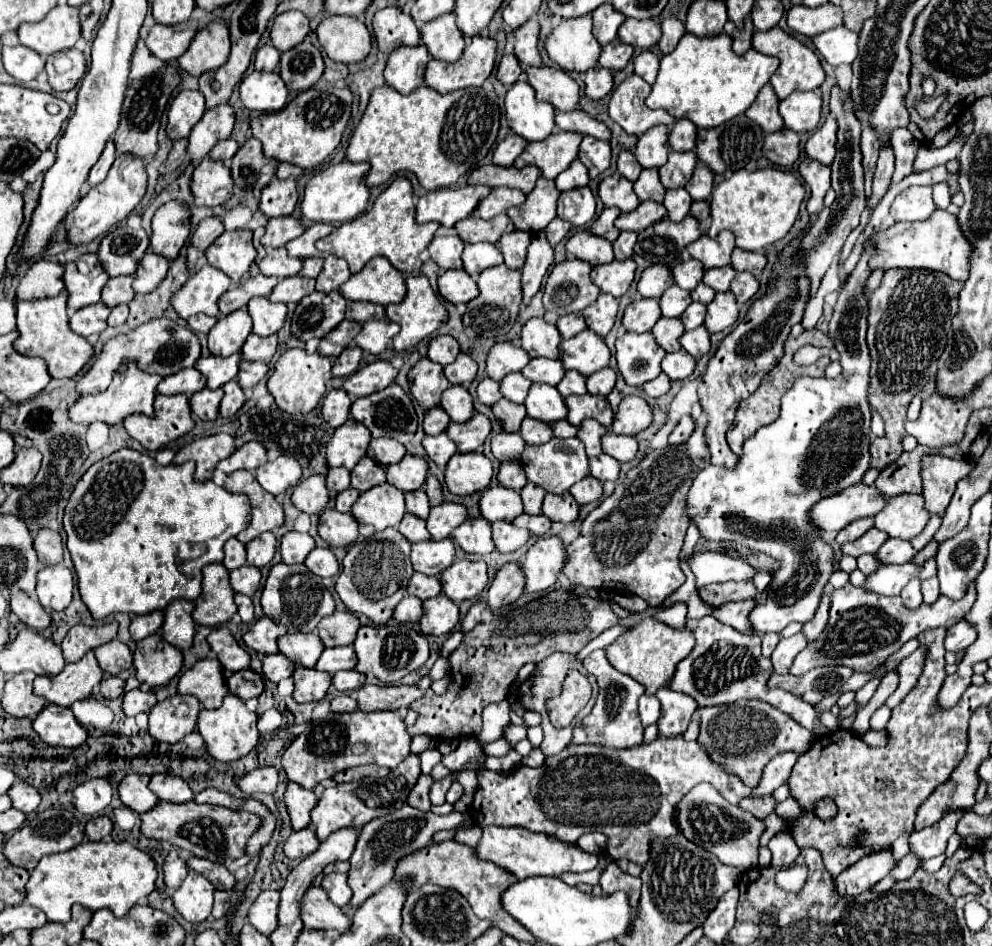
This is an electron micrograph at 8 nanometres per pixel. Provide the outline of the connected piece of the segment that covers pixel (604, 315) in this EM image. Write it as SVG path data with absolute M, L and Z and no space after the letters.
M601 293L599 299L583 311L583 315L585 315L587 327L595 331L599 337L605 337L611 331L617 317L617 299L607 293Z

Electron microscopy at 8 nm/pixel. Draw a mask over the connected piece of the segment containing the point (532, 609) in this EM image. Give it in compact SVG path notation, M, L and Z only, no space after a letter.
M557 587L549 593L539 595L537 599L529 601L525 607L517 609L517 605L501 609L489 623L479 623L475 625L473 631L465 633L461 645L451 653L449 657L449 689L445 695L435 695L433 691L427 691L411 709L419 715L415 725L409 727L409 735L429 735L433 739L459 739L465 735L477 735L481 731L481 713L489 703L499 703L505 701L509 695L511 683L517 679L517 673L523 663L529 661L543 661L545 657L561 651L569 655L577 655L589 641L593 641L599 633L605 629L617 625L619 619L611 611L607 601L595 599L591 595L577 595L571 591L571 587Z

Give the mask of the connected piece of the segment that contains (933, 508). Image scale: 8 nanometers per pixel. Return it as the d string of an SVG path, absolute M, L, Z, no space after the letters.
M943 455L923 457L921 459L921 479L923 479L923 497L927 511L931 515L943 515L959 479L967 477L973 469L973 461L947 459Z

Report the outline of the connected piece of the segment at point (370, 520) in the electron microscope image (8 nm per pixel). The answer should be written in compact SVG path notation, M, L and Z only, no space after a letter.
M389 483L377 485L359 495L351 513L359 523L373 525L377 531L397 527L405 515L403 491L391 487Z

